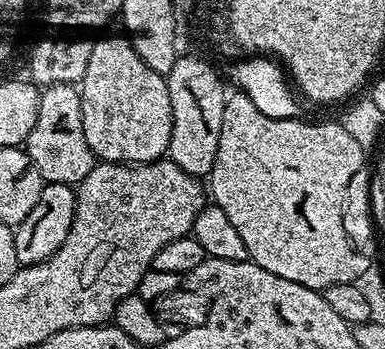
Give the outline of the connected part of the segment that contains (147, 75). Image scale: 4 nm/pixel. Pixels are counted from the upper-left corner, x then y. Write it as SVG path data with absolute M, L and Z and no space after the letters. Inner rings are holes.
M118 34L110 38L98 37L91 48L87 72L79 83L83 104L83 133L87 136L87 144L91 144L94 159L130 164L155 162L166 157L171 140L171 96L167 92L166 75L155 72L155 68L147 68L139 52L135 52L132 41Z

